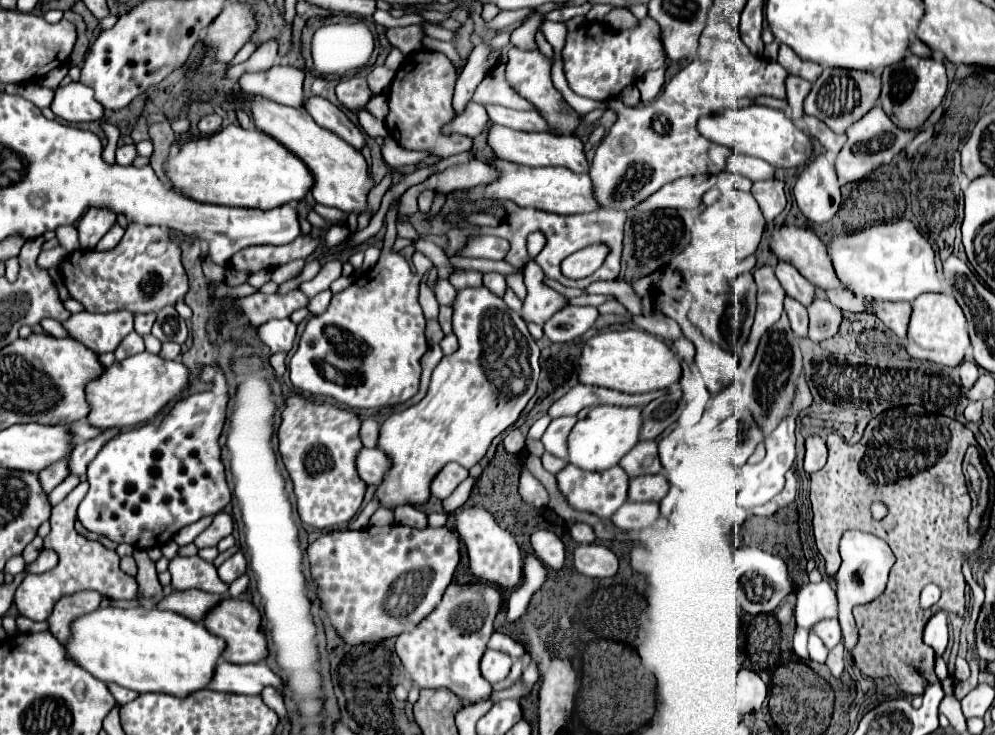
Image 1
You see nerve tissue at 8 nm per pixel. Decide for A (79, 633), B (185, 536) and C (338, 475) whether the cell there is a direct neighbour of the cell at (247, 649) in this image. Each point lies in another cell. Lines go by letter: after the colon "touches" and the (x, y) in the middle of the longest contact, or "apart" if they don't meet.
A: touches (215, 635)
B: apart
C: apart

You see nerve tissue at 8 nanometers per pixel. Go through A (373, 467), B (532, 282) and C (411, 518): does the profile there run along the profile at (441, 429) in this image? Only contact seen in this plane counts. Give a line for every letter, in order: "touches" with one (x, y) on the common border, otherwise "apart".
A: touches (389, 463)
B: touches (522, 318)
C: touches (408, 505)

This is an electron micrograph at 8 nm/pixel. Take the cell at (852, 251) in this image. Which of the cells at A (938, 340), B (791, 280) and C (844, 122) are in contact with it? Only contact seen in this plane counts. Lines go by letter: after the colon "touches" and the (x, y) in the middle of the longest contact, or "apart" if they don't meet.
A: touches (925, 293)
B: apart
C: apart

